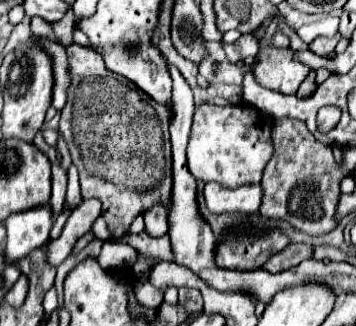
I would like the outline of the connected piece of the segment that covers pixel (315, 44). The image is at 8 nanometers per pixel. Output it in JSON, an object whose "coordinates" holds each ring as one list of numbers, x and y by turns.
{"coordinates":[[338,33,336,37,332,37,332,39,328,39,328,37,318,37,318,39,314,39,314,41,310,43,310,51,316,53,316,55,320,55,320,57,326,57,326,55,330,55,330,53,334,51,334,47,336,47,338,41,340,41,340,33]]}

